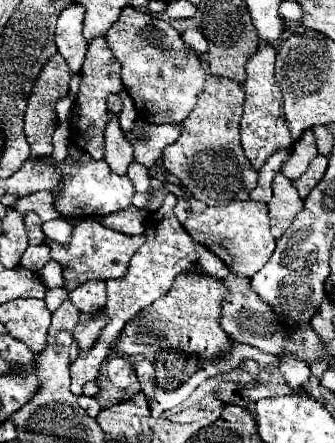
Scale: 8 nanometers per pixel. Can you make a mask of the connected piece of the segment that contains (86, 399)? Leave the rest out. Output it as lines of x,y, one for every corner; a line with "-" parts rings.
80,396
80,404
82,404
82,408
92,416
92,418
96,418
98,416
98,412
100,412
101,407
98,402
96,402
96,398
92,398
92,396

